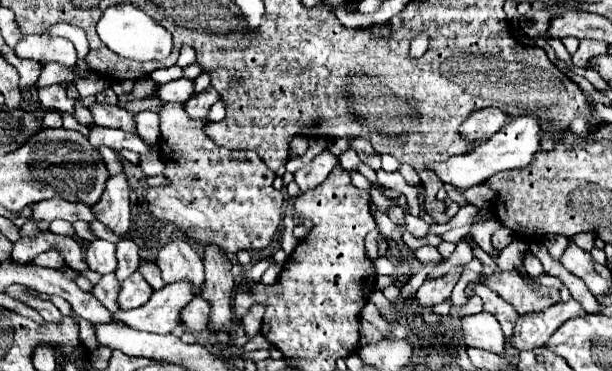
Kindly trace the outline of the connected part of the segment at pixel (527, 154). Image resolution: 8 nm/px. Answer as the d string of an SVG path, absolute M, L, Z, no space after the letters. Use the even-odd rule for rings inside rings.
M529 117L513 119L497 135L493 135L489 141L479 143L471 153L451 157L443 163L431 163L429 169L433 169L443 183L451 183L455 187L473 187L477 183L483 183L487 177L491 177L499 171L527 167L531 163L533 153L539 151L541 131L543 131L543 127L537 119L529 119Z

